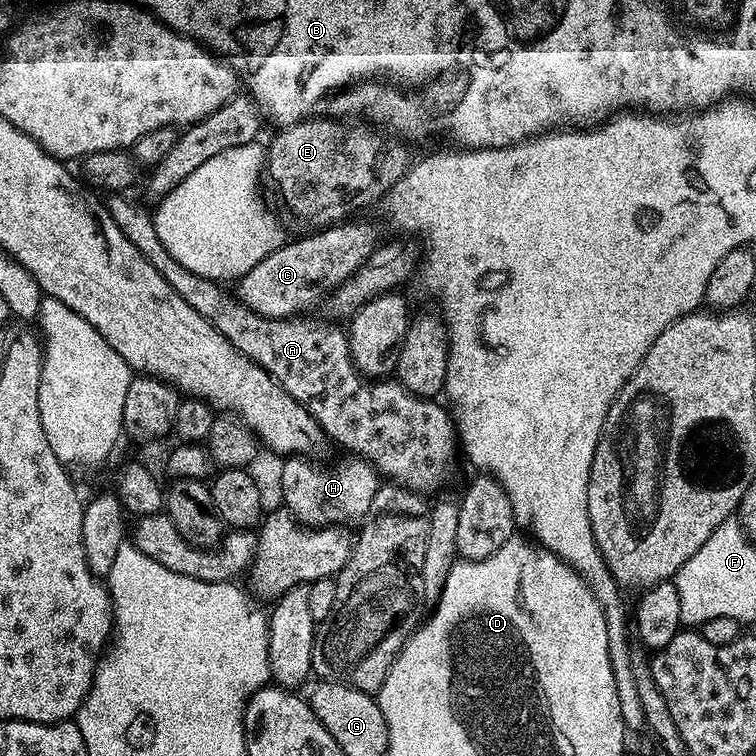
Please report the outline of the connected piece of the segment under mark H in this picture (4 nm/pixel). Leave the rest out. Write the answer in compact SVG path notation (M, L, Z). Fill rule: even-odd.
M292 454L284 460L284 465L282 466L282 498L284 499L283 507L289 508L294 515L296 515L297 520L301 524L309 528L327 528L329 526L352 526L352 523L357 520L357 522L363 521L365 517L372 512L371 502L374 500L374 494L376 494L382 483L382 476L380 472L376 470L367 460L361 458L359 455L348 454L345 455L345 460L336 460L333 464L315 464L315 459L305 458L300 454Z

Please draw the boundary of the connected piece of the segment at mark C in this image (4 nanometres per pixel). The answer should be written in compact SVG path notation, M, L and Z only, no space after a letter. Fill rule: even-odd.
M355 220L338 222L313 231L312 235L300 240L287 241L258 262L254 270L235 281L235 297L255 314L276 319L293 317L300 308L316 300L321 301L328 292L360 269L381 243L382 237L376 225Z

